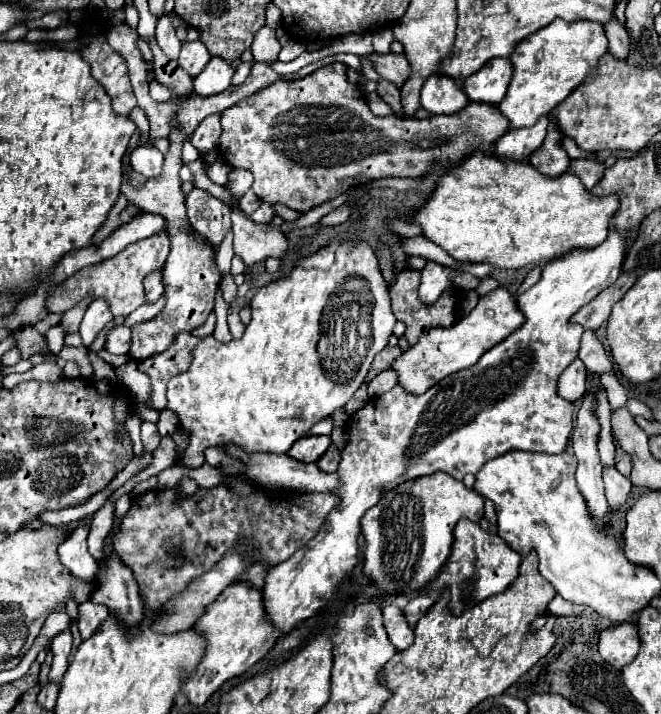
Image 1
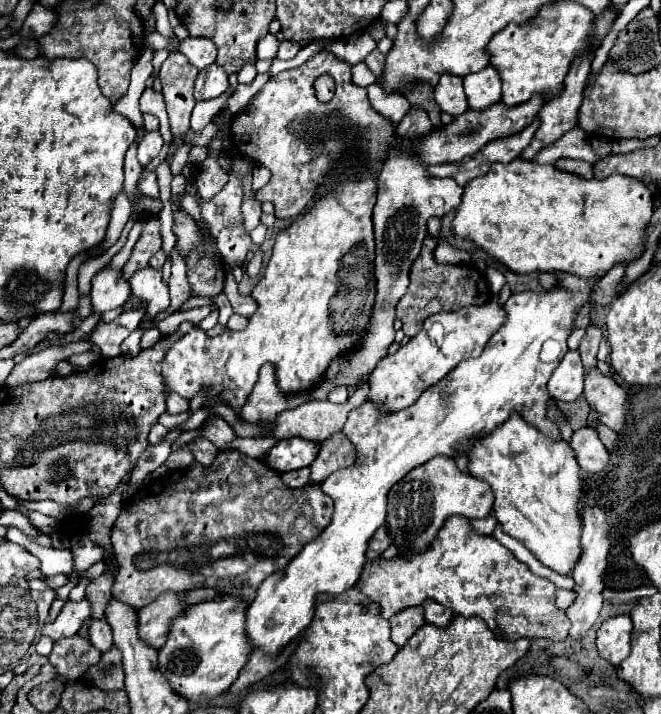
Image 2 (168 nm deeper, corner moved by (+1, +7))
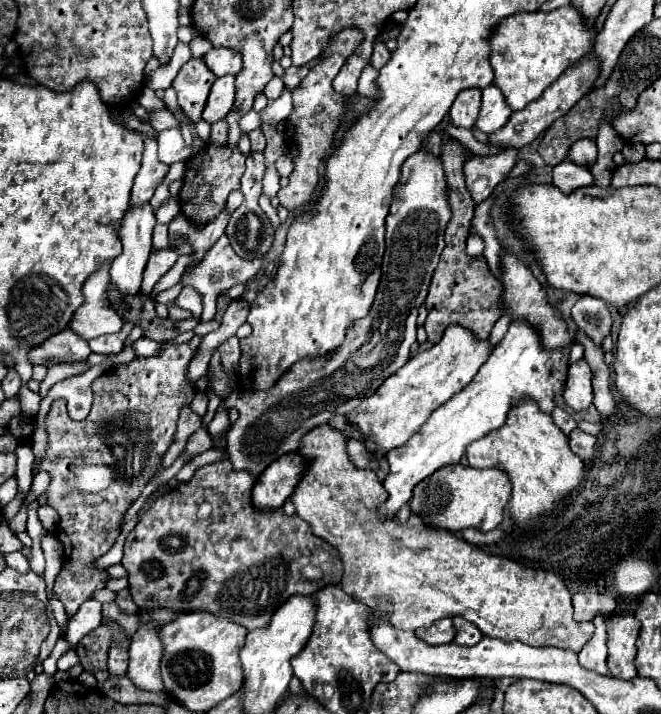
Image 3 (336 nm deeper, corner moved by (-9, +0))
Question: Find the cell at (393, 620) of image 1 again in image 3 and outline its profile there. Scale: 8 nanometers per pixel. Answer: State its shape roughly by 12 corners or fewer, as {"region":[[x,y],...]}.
{"region":[[441,618],[415,636],[431,646],[453,640],[451,618]]}

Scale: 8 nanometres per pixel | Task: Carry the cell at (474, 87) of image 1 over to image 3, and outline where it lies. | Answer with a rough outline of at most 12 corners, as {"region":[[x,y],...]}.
{"region":[[495,84],[483,92],[475,126],[491,134],[509,120],[513,110]]}

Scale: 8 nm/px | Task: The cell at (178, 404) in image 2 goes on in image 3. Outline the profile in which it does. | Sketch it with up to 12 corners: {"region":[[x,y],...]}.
{"region":[[195,394],[191,410],[199,416],[207,412],[207,394]]}

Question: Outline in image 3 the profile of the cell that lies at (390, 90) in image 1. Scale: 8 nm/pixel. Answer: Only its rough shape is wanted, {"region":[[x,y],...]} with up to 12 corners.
{"region":[[375,44],[371,66],[381,70],[391,58],[385,44]]}

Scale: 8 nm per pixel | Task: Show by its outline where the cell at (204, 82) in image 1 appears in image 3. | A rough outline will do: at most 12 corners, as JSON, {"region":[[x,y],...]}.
{"region":[[235,76],[213,82],[203,120],[217,122],[235,104]]}

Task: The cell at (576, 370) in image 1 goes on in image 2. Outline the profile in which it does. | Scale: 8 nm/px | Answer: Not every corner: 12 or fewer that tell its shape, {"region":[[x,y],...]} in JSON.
{"region":[[567,351],[547,389],[555,401],[583,393],[579,351]]}

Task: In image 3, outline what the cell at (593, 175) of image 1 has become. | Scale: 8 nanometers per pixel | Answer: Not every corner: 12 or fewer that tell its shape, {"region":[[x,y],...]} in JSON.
{"region":[[563,160],[553,168],[561,192],[595,184],[589,168]]}

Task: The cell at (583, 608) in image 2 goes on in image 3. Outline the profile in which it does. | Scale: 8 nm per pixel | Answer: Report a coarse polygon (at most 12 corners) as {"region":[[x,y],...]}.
{"region":[[607,620],[591,622],[595,632],[579,652],[579,664],[597,674],[607,670]]}

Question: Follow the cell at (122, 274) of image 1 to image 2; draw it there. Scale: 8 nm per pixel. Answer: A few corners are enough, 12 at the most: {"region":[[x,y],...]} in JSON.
{"region":[[159,219],[147,221],[123,275],[147,267],[153,253],[162,247]]}

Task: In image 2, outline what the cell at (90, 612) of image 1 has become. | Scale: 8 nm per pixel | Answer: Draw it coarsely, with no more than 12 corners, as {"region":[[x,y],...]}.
{"region":[[93,619],[89,641],[101,651],[113,647],[111,627]]}

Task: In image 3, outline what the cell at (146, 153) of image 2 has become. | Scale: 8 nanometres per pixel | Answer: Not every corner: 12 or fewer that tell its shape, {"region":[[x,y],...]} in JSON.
{"region":[[179,130],[159,132],[159,160],[185,162],[191,148]]}

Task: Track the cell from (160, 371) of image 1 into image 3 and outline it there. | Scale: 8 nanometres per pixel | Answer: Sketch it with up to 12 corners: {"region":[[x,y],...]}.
{"region":[[203,336],[111,368],[45,416],[69,616],[173,442]]}

